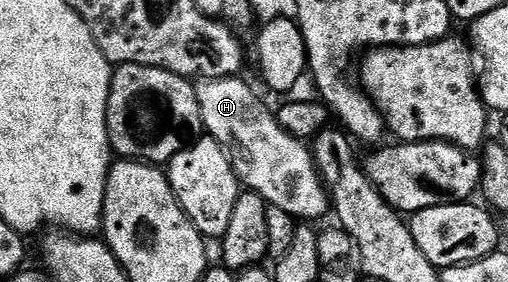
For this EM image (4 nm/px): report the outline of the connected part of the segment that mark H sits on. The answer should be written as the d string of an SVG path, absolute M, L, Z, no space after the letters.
M229 78L200 82L195 85L195 89L205 133L222 145L228 160L232 163L232 169L247 191L258 193L265 204L278 210L286 210L286 214L290 214L300 222L316 222L312 220L320 220L324 215L329 215L328 191L324 181L320 179L319 172L316 171L311 147L305 141L294 138L282 130L274 119L273 109L271 107L268 109L252 93L250 85L243 84L240 78Z

